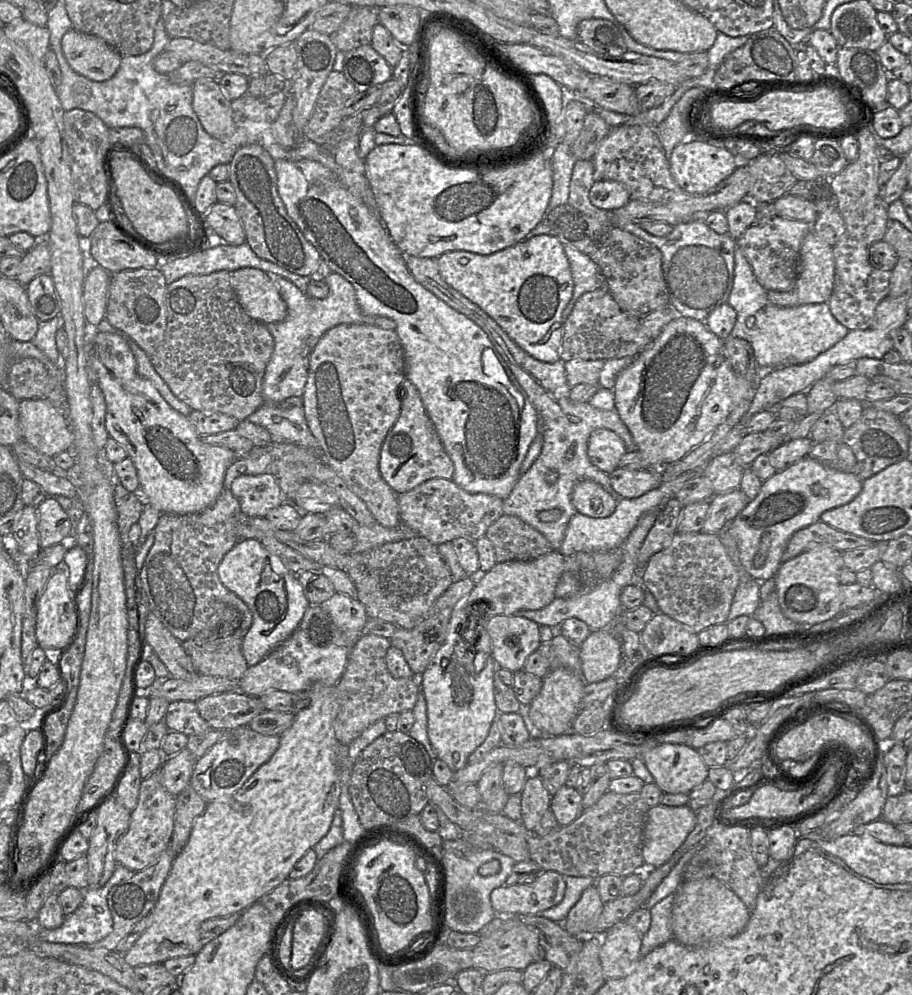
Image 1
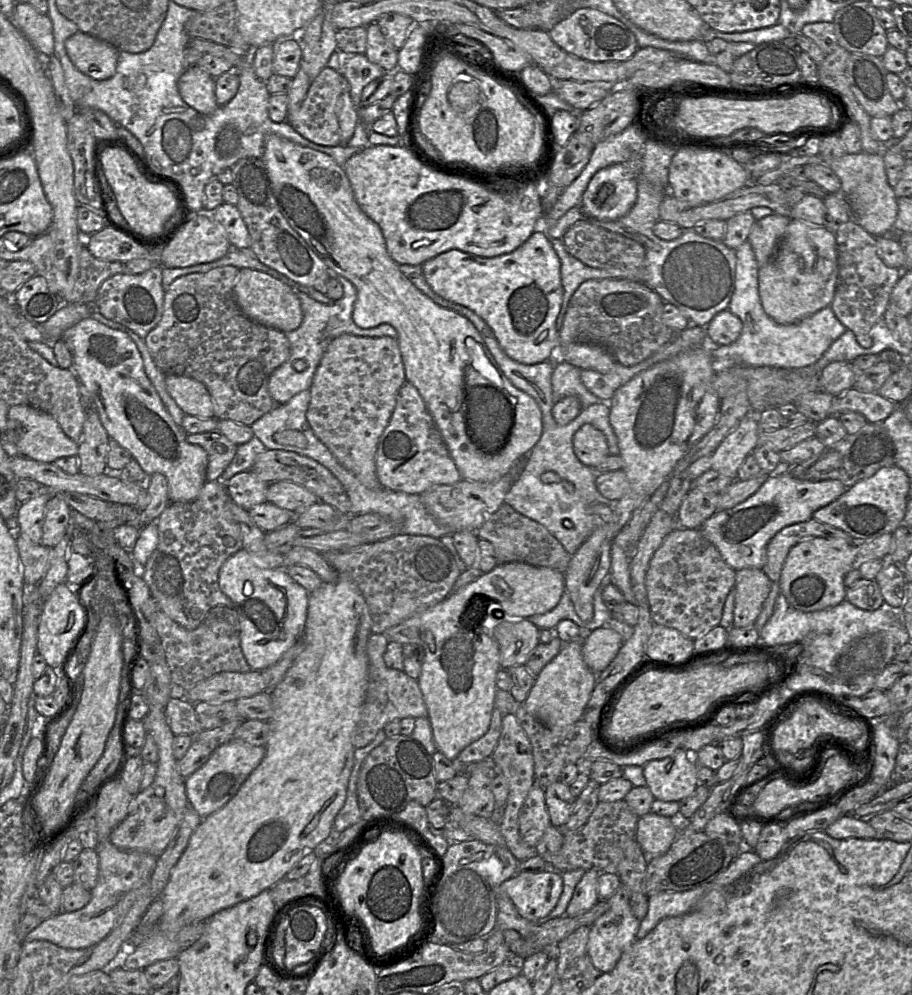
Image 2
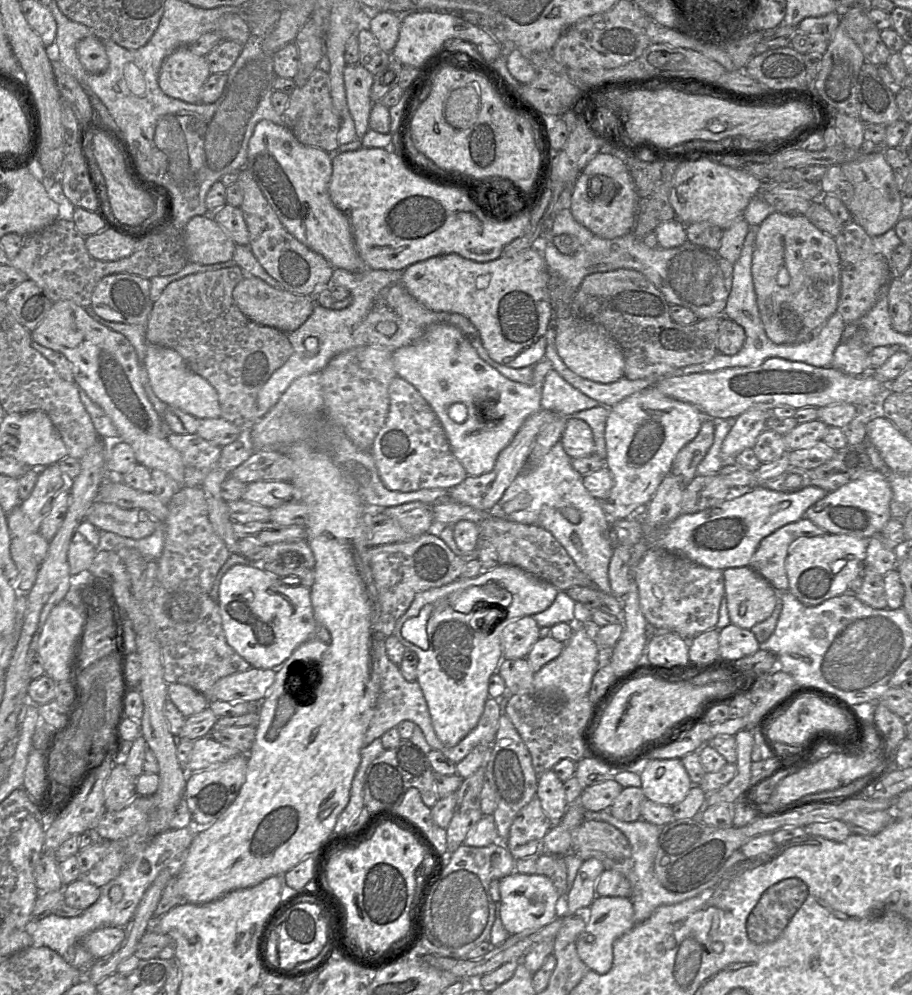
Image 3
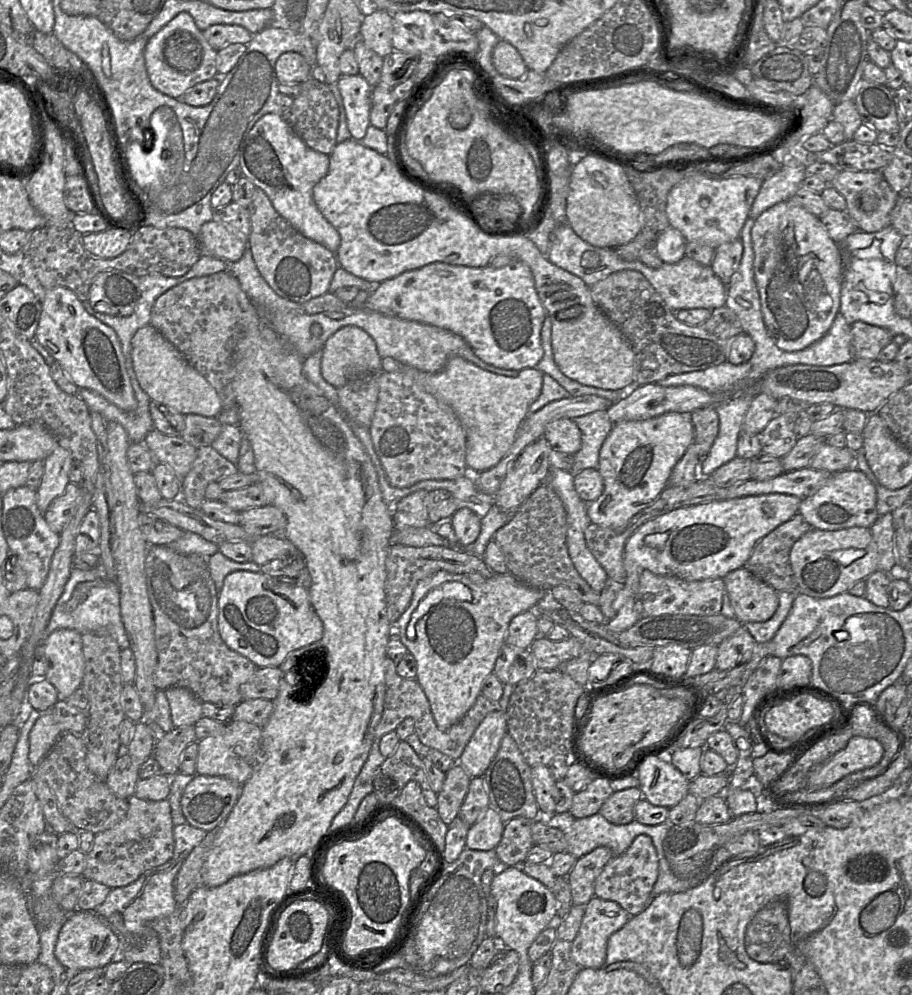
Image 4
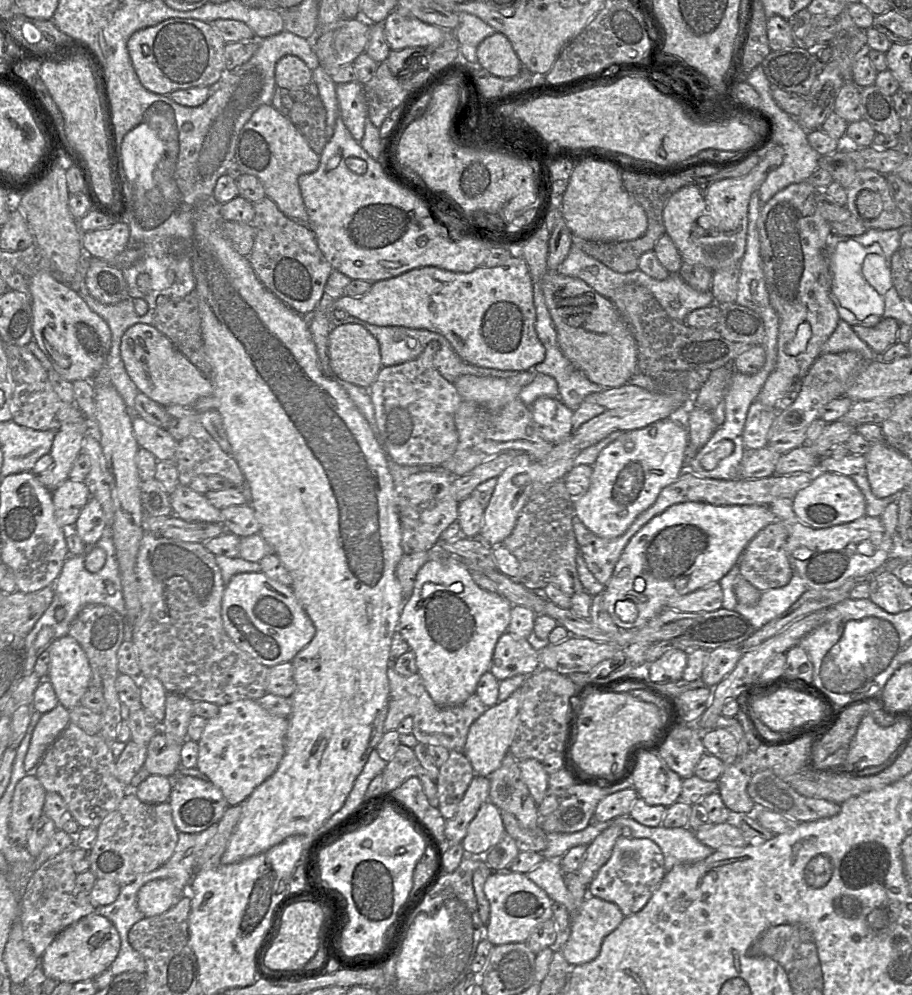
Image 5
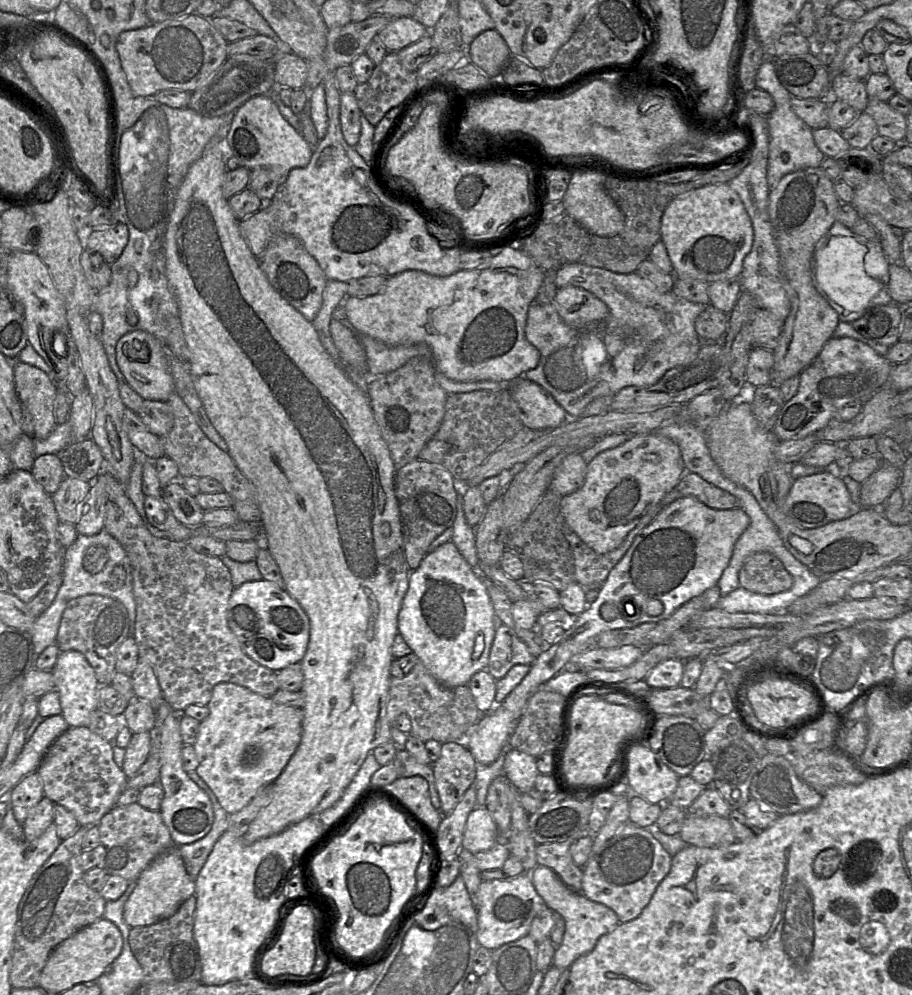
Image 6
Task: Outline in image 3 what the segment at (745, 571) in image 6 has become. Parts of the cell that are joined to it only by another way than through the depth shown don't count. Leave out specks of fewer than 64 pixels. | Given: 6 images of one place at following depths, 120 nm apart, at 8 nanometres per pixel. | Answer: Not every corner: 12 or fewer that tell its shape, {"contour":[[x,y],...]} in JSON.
{"contour":[[804,516],[763,538],[749,566],[789,591],[785,561],[799,538],[826,530]]}

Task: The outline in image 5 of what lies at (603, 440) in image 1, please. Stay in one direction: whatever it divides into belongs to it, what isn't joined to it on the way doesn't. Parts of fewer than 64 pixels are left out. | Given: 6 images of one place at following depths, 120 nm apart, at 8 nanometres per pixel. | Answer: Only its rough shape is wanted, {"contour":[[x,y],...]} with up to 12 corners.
{"contour":[[539,397],[529,408],[552,444],[573,433],[574,412],[559,397]]}

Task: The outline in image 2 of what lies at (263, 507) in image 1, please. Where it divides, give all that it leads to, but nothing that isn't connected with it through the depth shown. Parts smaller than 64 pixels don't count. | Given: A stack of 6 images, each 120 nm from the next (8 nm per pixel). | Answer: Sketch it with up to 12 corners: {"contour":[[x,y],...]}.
{"contour":[[250,470],[228,480],[235,504],[248,512],[266,502],[268,483]]}

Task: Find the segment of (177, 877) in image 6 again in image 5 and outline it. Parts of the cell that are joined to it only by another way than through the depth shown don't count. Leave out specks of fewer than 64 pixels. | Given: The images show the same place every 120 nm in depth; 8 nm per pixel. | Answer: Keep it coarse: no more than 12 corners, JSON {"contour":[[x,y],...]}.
{"contour":[[172,879],[152,880],[139,889],[145,918],[177,904],[185,893]]}

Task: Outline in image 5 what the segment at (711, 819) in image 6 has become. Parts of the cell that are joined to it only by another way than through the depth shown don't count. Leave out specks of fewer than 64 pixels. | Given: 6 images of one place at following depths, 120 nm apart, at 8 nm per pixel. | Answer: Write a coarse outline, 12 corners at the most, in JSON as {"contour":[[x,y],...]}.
{"contour":[[734,821],[703,825],[694,831],[704,845],[722,846],[748,844]]}

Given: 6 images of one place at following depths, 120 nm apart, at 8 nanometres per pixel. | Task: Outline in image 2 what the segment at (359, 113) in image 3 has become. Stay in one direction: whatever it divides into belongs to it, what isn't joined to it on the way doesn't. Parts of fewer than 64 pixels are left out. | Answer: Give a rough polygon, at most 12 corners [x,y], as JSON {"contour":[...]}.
{"contour":[[365,54],[348,55],[341,73],[350,97],[361,106],[363,89],[387,71]]}

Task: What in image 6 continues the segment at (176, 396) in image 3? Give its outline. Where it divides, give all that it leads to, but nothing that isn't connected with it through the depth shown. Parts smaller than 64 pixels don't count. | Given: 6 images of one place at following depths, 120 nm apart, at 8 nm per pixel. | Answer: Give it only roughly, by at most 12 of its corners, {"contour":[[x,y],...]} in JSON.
{"contour":[[136,330],[116,344],[126,383],[167,401],[174,381],[165,344]]}

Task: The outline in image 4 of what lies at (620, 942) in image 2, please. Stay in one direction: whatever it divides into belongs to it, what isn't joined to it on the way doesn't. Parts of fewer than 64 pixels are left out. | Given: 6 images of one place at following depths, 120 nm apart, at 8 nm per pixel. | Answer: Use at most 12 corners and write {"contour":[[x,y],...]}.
{"contour":[[593,896],[572,942],[572,960],[601,968],[609,937],[631,917]]}

